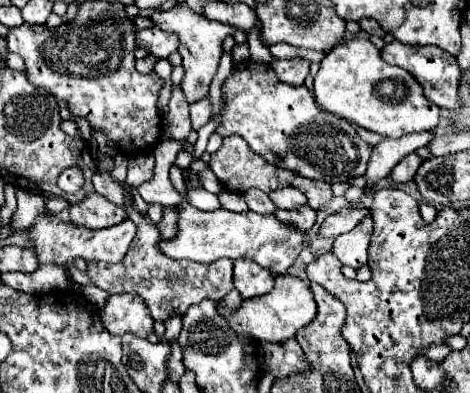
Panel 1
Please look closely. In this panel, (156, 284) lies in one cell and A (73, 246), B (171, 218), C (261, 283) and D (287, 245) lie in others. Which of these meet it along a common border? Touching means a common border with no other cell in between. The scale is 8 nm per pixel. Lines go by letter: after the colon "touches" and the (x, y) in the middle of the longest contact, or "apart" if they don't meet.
A: touches (125, 253)
B: touches (158, 231)
C: touches (232, 273)
D: touches (189, 260)

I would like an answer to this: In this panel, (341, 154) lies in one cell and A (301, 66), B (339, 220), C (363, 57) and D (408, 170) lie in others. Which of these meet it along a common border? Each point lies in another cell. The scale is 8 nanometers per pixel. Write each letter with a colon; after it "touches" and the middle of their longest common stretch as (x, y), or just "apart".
A: touches (281, 80)
B: apart
C: touches (337, 115)
D: apart

